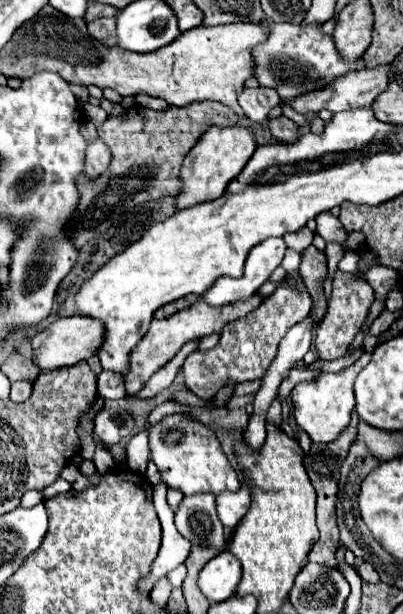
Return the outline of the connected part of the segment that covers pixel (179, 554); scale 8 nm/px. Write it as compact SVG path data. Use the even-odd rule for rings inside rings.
M160 483L154 487L154 507L158 513L158 519L162 523L162 547L160 553L156 557L156 561L152 563L152 571L150 577L146 577L144 581L140 581L140 591L142 593L150 593L154 583L166 575L168 571L172 571L174 567L178 567L180 563L186 561L188 553L190 553L190 543L186 537L182 537L174 525L174 511L170 509L170 505L166 503L166 485Z

